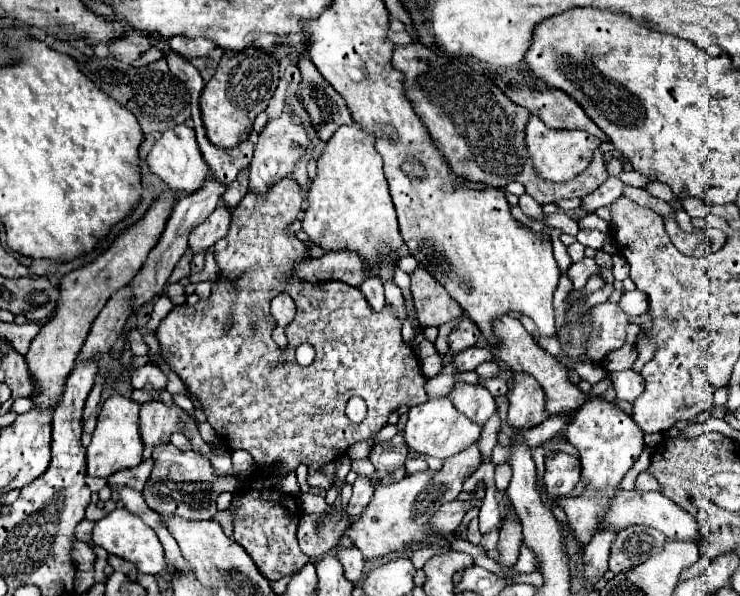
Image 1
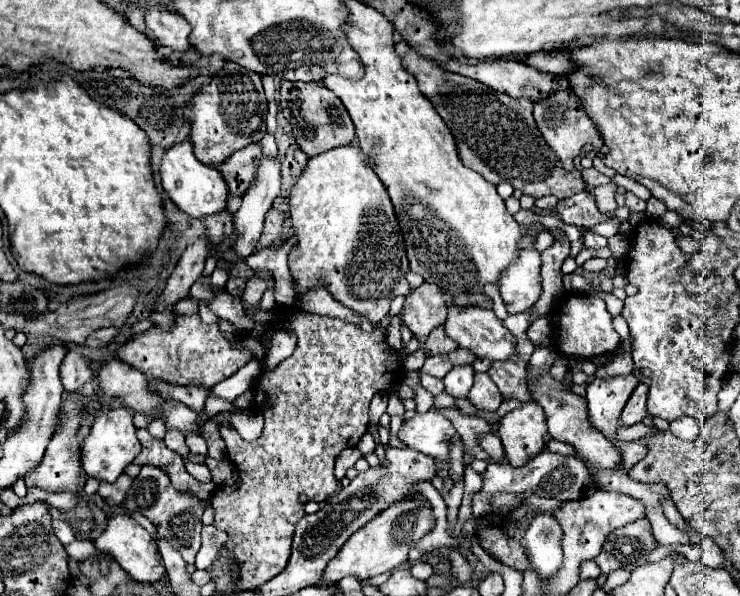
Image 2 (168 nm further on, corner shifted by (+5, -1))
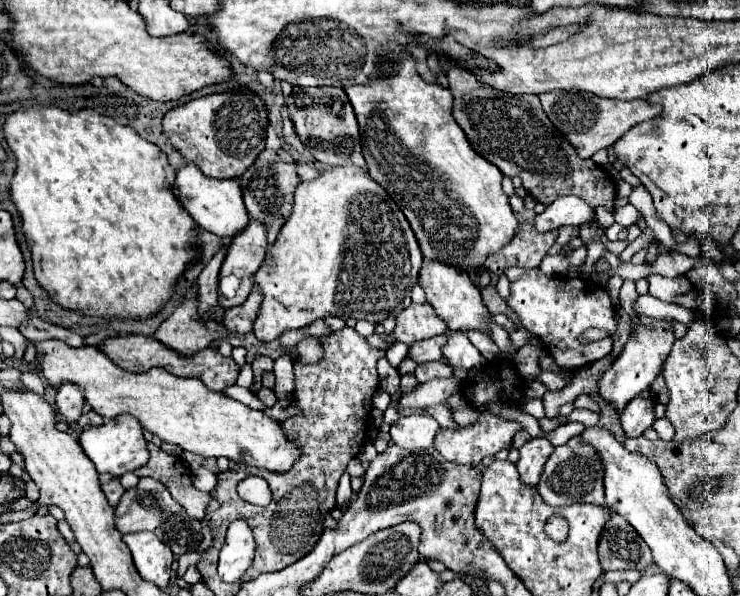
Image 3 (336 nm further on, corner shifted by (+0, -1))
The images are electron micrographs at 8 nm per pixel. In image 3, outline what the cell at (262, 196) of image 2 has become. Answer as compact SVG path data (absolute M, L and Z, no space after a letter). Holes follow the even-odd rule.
M251 218L249 224L231 240L225 262L221 266L221 276L235 274L241 280L241 286L233 298L219 296L219 304L223 308L233 308L245 302L253 288L253 274L259 270L267 248L267 226Z

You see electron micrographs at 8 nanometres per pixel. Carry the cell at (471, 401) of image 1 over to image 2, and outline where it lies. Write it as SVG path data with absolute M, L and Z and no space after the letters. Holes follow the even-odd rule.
M472 364L454 366L444 378L446 392L450 396L454 396L454 398L466 398L468 396L468 388L472 386L472 382L474 382L474 368L472 368Z

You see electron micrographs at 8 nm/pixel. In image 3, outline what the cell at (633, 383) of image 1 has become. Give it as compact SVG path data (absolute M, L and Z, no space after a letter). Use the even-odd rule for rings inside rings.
M645 396L633 398L621 412L619 420L621 420L621 426L627 436L641 436L643 430L647 430L655 420L653 400L645 398Z

